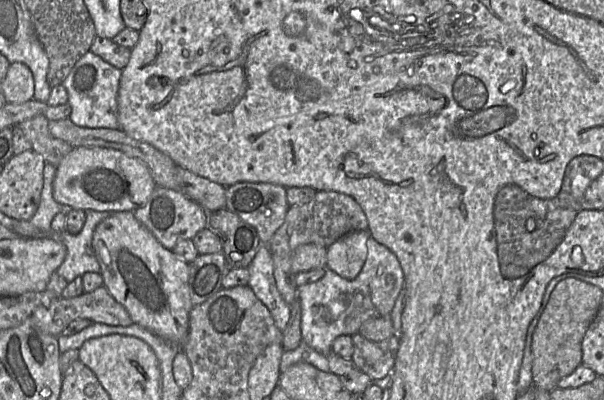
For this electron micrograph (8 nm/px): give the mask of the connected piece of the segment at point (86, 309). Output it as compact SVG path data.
M104 285L73 298L54 298L48 305L38 306L30 317L43 332L56 337L76 319L89 319L93 322L123 327L131 326L134 323L125 307L111 295Z

